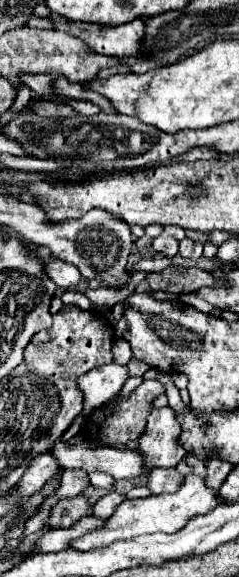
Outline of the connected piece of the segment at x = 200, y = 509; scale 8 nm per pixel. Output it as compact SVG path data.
M187 475L181 489L175 491L175 493L151 495L147 499L125 499L121 505L117 505L115 513L109 519L105 519L105 523L99 529L89 531L83 537L71 541L69 549L89 551L93 547L105 547L105 545L109 545L113 541L133 539L137 535L147 535L147 533L157 533L157 531L175 533L181 527L185 527L185 523L189 519L193 519L193 515L205 515L205 511L211 511L213 507L217 507L215 495L217 493L213 489L209 489L201 477Z

